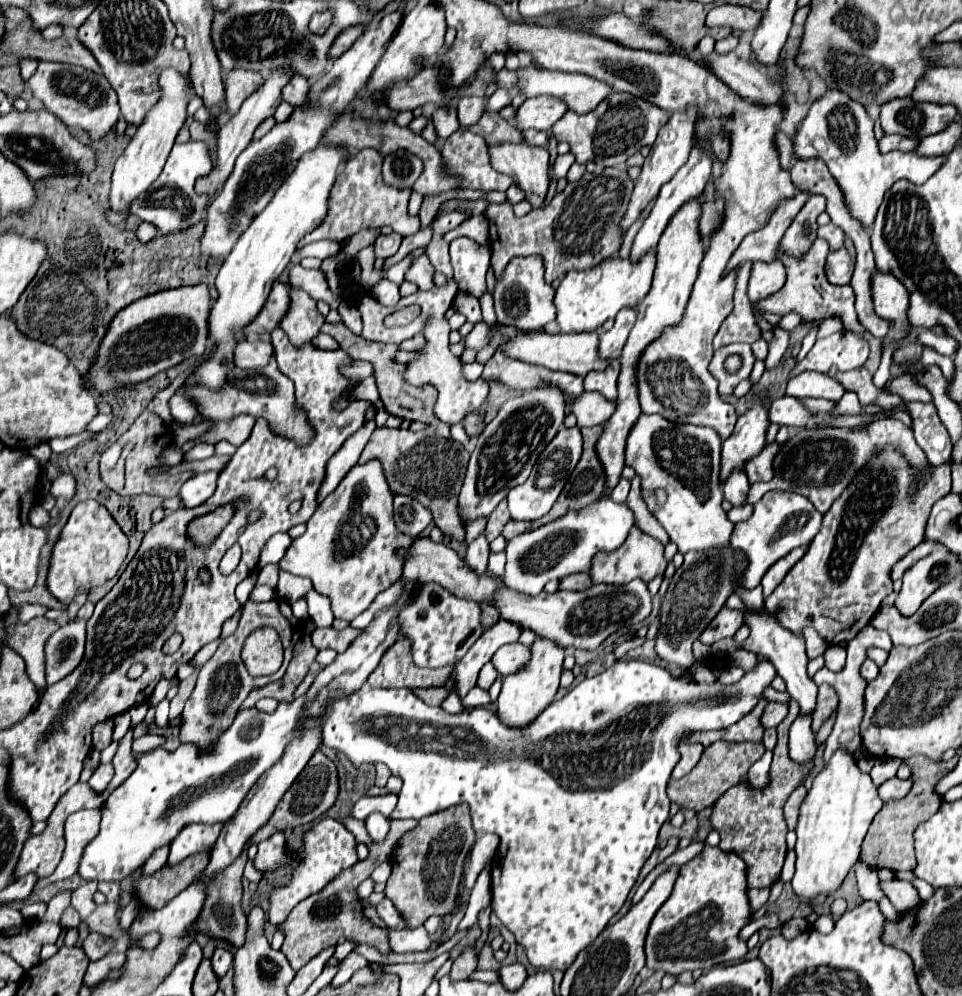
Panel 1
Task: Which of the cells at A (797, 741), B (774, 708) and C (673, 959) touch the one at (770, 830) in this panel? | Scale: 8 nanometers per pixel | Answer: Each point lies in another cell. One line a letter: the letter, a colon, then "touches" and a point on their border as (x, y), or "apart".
A: touches (788, 744)
B: touches (785, 717)
C: touches (742, 859)

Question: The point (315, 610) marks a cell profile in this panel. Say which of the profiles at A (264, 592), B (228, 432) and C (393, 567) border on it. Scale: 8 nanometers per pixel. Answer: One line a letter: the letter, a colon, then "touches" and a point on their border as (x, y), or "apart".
A: apart
B: apart
C: touches (330, 601)

